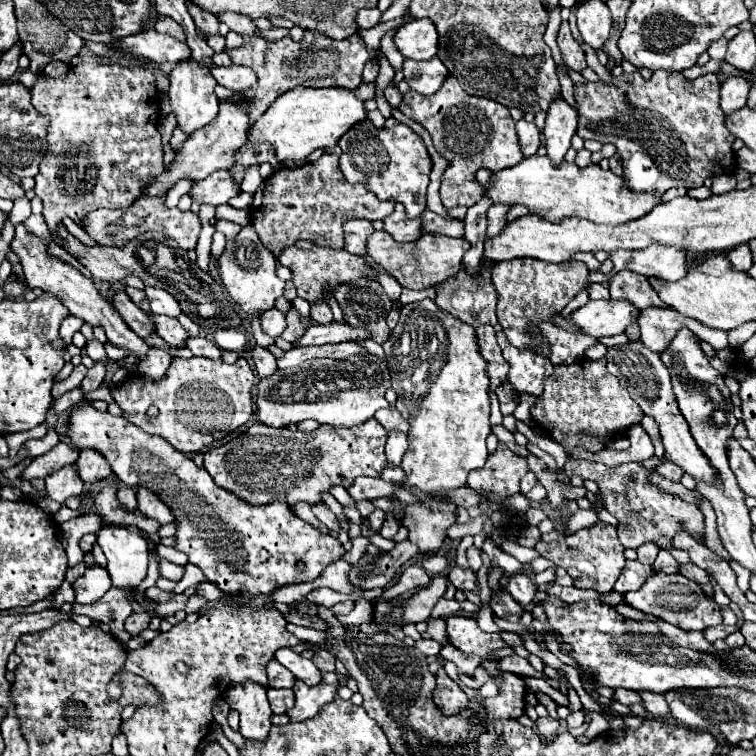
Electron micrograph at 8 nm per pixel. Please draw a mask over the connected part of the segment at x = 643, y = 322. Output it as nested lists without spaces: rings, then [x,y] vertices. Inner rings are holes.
[[[647,307],[639,313],[640,340],[652,351],[662,353],[671,344],[687,317],[669,307]]]

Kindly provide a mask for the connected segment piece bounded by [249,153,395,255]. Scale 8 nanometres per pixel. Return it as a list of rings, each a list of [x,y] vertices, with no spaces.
[[[323,153],[319,159],[309,161],[303,167],[283,167],[279,171],[275,171],[273,175],[269,175],[257,189],[255,197],[253,197],[253,205],[249,209],[249,217],[251,223],[255,227],[255,231],[259,233],[261,241],[265,243],[265,247],[277,255],[283,247],[289,247],[291,243],[305,239],[311,241],[315,245],[323,245],[323,247],[331,247],[331,249],[343,249],[343,221],[357,217],[357,219],[369,219],[369,221],[377,221],[377,219],[385,219],[387,215],[393,213],[395,203],[393,201],[379,201],[369,189],[365,189],[363,185],[351,185],[339,169],[339,155],[335,153]]]

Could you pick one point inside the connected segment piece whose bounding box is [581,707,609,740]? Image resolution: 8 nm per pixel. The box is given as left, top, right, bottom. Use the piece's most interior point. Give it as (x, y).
(597, 725)

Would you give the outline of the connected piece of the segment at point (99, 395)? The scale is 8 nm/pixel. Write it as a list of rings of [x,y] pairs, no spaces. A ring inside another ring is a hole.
[[[101,386],[97,390],[90,392],[89,394],[85,395],[83,400],[86,401],[95,401],[95,400],[103,400],[107,403],[112,403],[113,397],[111,395],[111,392],[107,386]]]

